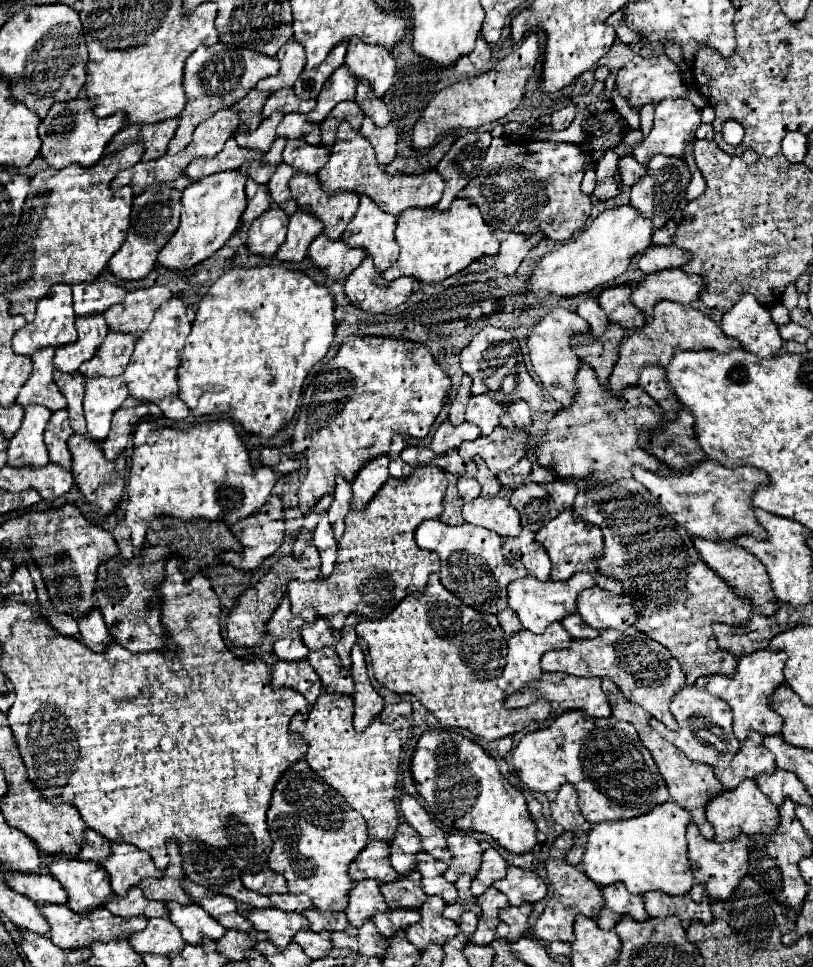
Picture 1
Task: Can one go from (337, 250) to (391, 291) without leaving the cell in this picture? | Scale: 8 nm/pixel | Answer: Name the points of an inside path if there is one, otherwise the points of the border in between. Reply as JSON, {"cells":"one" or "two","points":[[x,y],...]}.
{"cells":"two","points":[[346,279],[368,255]]}

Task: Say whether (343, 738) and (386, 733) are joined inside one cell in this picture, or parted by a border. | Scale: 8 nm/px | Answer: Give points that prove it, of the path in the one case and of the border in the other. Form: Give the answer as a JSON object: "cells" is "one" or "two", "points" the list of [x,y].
{"cells":"one","points":[[346,741],[371,732]]}

